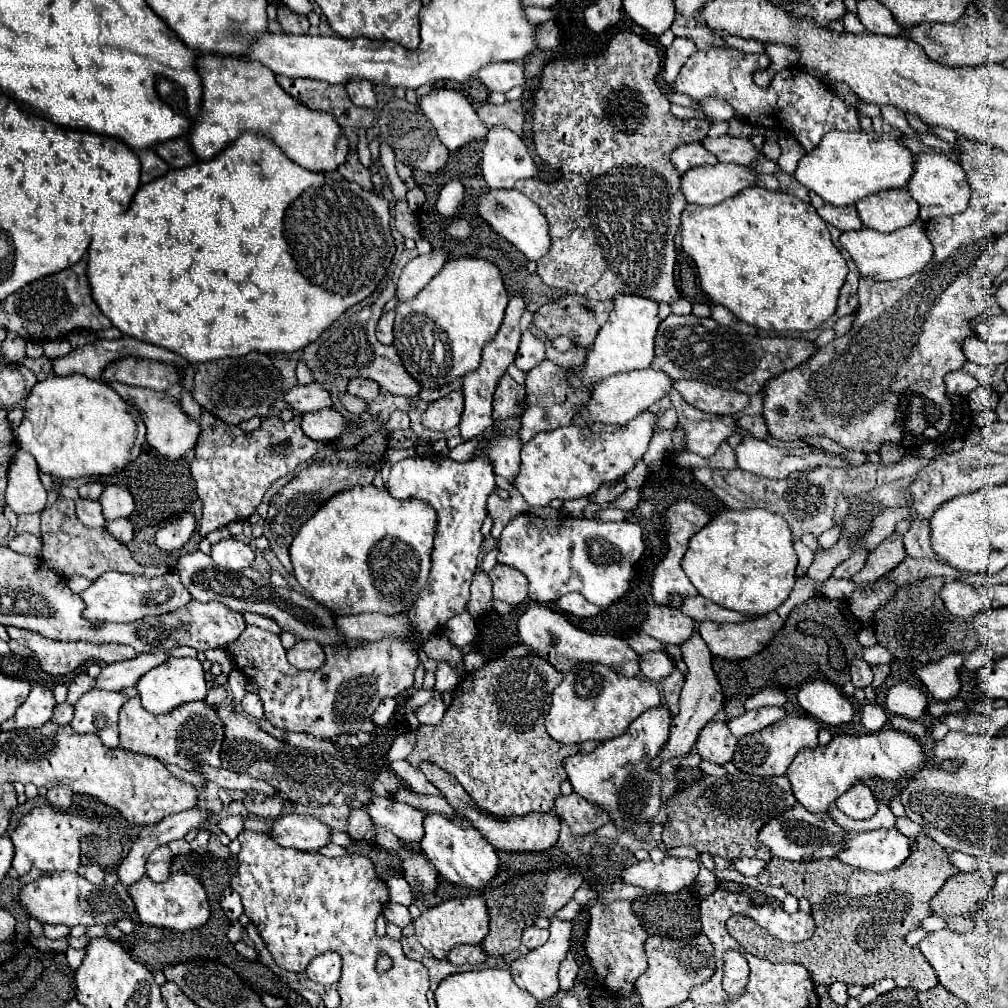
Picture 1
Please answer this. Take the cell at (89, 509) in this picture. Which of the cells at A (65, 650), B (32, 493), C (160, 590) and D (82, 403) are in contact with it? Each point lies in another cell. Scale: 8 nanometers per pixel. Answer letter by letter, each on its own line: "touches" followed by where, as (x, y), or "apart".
A: apart
B: apart
C: apart
D: apart

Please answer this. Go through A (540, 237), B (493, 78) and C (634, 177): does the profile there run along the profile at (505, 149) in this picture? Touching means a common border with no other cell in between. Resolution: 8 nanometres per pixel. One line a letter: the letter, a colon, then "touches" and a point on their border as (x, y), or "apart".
A: touches (502, 189)
B: apart
C: touches (524, 179)

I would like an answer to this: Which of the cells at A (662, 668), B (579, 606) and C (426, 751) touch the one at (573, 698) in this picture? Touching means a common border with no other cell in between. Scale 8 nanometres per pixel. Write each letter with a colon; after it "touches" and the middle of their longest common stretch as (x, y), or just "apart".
A: touches (649, 679)
B: apart
C: touches (547, 715)

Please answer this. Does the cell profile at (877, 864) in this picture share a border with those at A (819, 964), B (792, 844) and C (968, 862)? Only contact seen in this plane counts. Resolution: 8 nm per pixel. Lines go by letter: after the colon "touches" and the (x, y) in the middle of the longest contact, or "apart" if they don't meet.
A: touches (873, 871)
B: touches (842, 846)
C: apart

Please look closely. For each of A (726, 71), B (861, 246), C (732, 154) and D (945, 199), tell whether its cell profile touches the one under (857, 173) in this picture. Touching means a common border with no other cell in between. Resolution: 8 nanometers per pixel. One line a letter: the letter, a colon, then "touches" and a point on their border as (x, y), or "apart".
A: touches (831, 131)
B: apart
C: apart
D: touches (912, 171)

